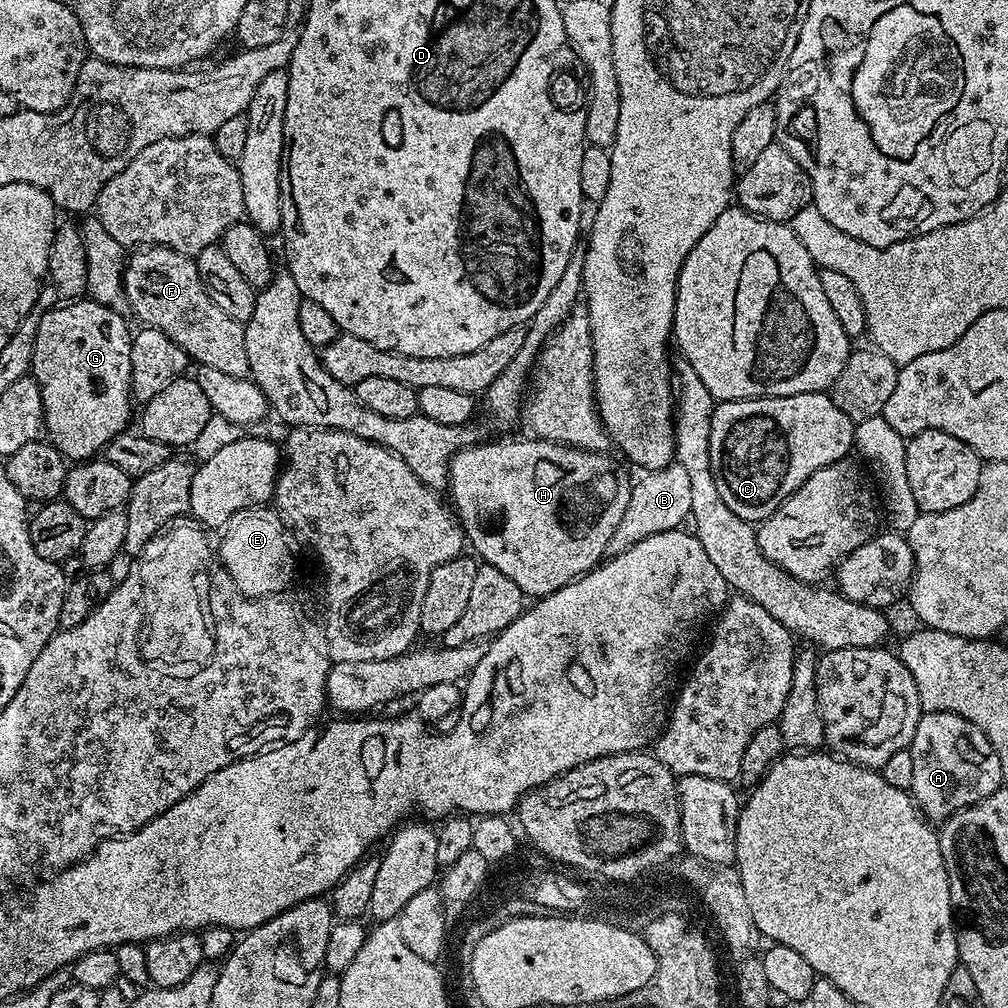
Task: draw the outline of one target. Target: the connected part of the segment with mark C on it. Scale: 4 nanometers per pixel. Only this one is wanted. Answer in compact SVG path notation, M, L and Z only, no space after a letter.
M807 392L806 394L790 394L789 396L759 396L753 400L721 400L717 403L716 409L712 411L710 418L709 452L714 486L718 486L718 494L722 494L722 502L726 502L726 506L730 506L730 510L734 510L734 514L738 514L738 518L749 522L759 522L770 514L774 514L774 510L778 510L778 506L783 502L785 496L794 494L794 490L798 490L798 486L802 486L802 482L806 482L806 478L810 478L810 474L814 474L814 470L845 459L853 451L853 448L854 421L846 414L842 414L842 410L838 410L838 406L834 406L828 392Z

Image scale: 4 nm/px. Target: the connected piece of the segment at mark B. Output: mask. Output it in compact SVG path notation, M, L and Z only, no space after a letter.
M675 462L667 468L659 468L653 472L645 471L637 484L631 485L632 493L626 502L626 514L622 514L622 522L618 522L618 530L610 534L607 555L617 556L630 546L642 542L642 538L650 538L650 534L662 534L666 530L680 528L691 517L690 510L690 478L686 470Z

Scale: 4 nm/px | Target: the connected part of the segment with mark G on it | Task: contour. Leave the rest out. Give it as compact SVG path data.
M77 298L56 307L60 308L50 309L40 321L35 321L30 375L40 388L44 407L42 428L47 439L69 461L83 462L101 453L116 435L129 427L128 404L132 383L130 346L133 333L128 332L127 322L116 310L99 299Z

